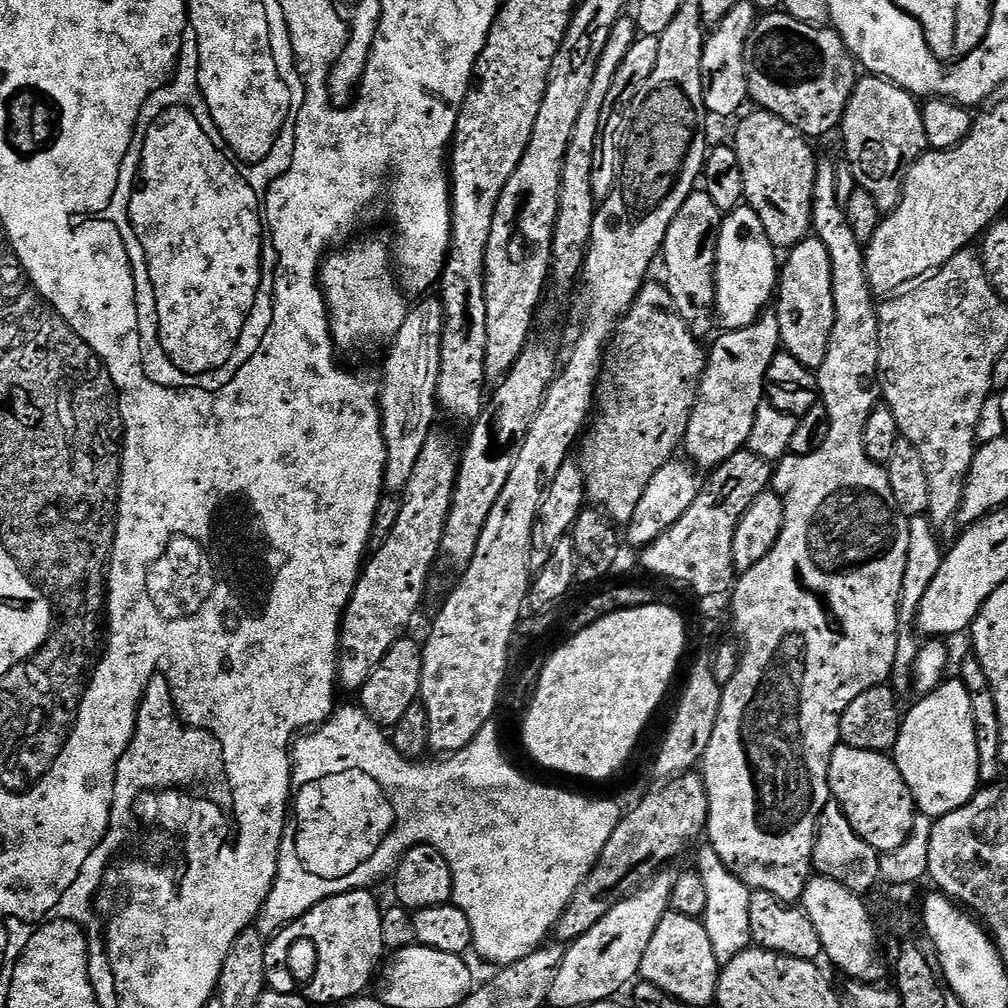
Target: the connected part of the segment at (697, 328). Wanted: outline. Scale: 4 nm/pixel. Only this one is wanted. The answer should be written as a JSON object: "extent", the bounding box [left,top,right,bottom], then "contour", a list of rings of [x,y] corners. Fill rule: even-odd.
{"extent":[662,190,722,338],"contour":[[[694,190],[686,198],[686,202],[682,202],[682,206],[678,210],[678,214],[674,214],[674,222],[670,222],[670,226],[666,230],[666,238],[664,239],[664,247],[662,249],[662,261],[664,260],[664,276],[666,281],[666,287],[670,298],[672,299],[672,308],[677,316],[682,318],[682,322],[688,328],[689,332],[697,338],[705,338],[704,336],[711,337],[712,324],[714,328],[714,313],[716,311],[716,236],[720,233],[720,222],[722,219],[722,213],[718,210],[718,206],[714,206],[713,200],[710,198],[710,194],[706,194],[702,190]]]}

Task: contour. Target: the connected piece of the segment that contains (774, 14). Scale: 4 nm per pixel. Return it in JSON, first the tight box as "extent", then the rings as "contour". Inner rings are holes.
{"extent":[744,10,858,138],"contour":[[[772,10],[756,21],[748,49],[744,55],[748,95],[757,109],[781,116],[803,136],[815,138],[827,132],[835,133],[844,120],[844,111],[850,102],[858,79],[858,65],[852,52],[842,42],[835,28],[815,28],[806,22],[798,22],[783,10]]]}

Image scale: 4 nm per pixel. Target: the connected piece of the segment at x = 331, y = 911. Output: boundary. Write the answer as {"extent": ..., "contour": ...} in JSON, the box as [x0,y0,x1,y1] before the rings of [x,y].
{"extent":[266,888,386,1006],"contour":[[[362,888],[337,891],[331,896],[324,897],[322,902],[311,905],[305,916],[299,916],[293,924],[287,924],[277,936],[271,937],[267,941],[266,950],[267,987],[272,990],[295,989],[300,971],[308,967],[312,968],[312,976],[305,978],[302,995],[313,1005],[340,1006],[345,1000],[363,997],[367,993],[364,991],[370,988],[386,956],[386,949],[382,942],[382,918],[384,917],[382,904],[379,904],[370,893],[371,891]]]}

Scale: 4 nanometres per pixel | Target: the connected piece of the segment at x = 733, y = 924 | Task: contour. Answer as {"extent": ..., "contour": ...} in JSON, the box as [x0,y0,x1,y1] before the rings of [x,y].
{"extent":[694,845,753,966],"contour":[[[703,845],[698,858],[694,861],[696,871],[702,874],[702,883],[706,886],[706,910],[703,922],[706,934],[710,934],[710,946],[714,946],[714,958],[723,966],[729,964],[738,954],[748,951],[752,944],[750,934],[750,898],[753,889],[750,889],[738,879],[735,874],[718,858],[712,845]]]}

